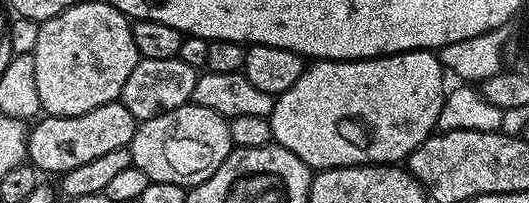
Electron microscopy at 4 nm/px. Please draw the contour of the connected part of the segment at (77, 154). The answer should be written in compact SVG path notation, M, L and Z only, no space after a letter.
M110 101L85 115L43 115L30 126L27 135L27 161L35 164L43 173L62 175L73 171L73 167L81 167L81 163L89 163L100 155L106 155L109 151L128 148L136 128L135 116L119 101Z

